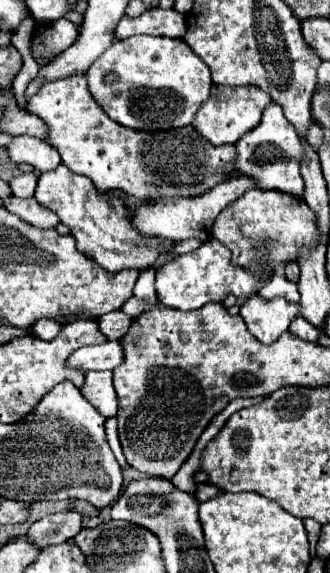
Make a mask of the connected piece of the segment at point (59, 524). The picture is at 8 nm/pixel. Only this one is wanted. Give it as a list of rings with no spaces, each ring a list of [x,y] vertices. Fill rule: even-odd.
[[[63,511],[35,521],[29,527],[27,537],[29,541],[33,541],[33,545],[37,545],[37,549],[41,549],[47,545],[69,541],[79,531],[81,531],[81,515],[77,511]]]

